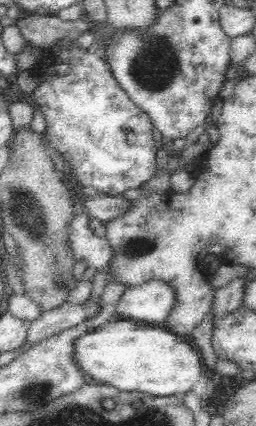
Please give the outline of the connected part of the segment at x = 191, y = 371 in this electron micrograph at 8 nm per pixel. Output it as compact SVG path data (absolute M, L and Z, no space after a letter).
M112 320L82 334L74 342L72 357L89 382L108 383L124 392L145 392L155 397L188 392L202 374L201 356L192 348L190 338L134 320Z

